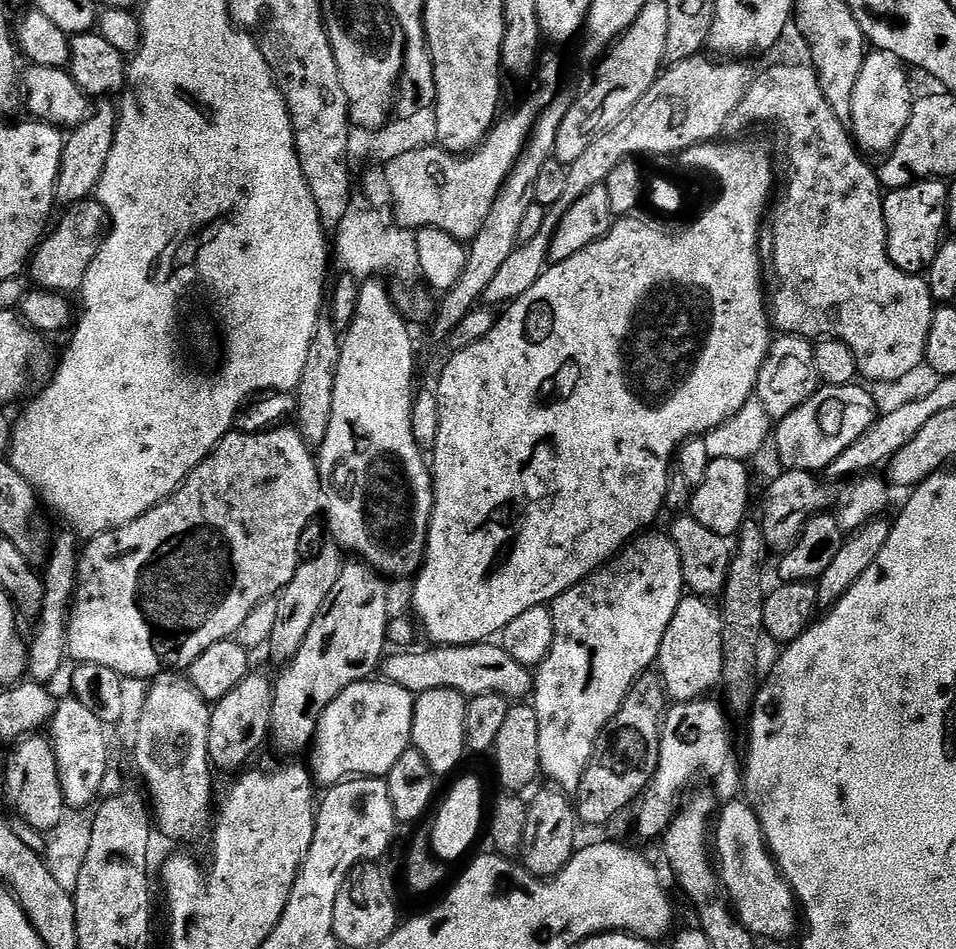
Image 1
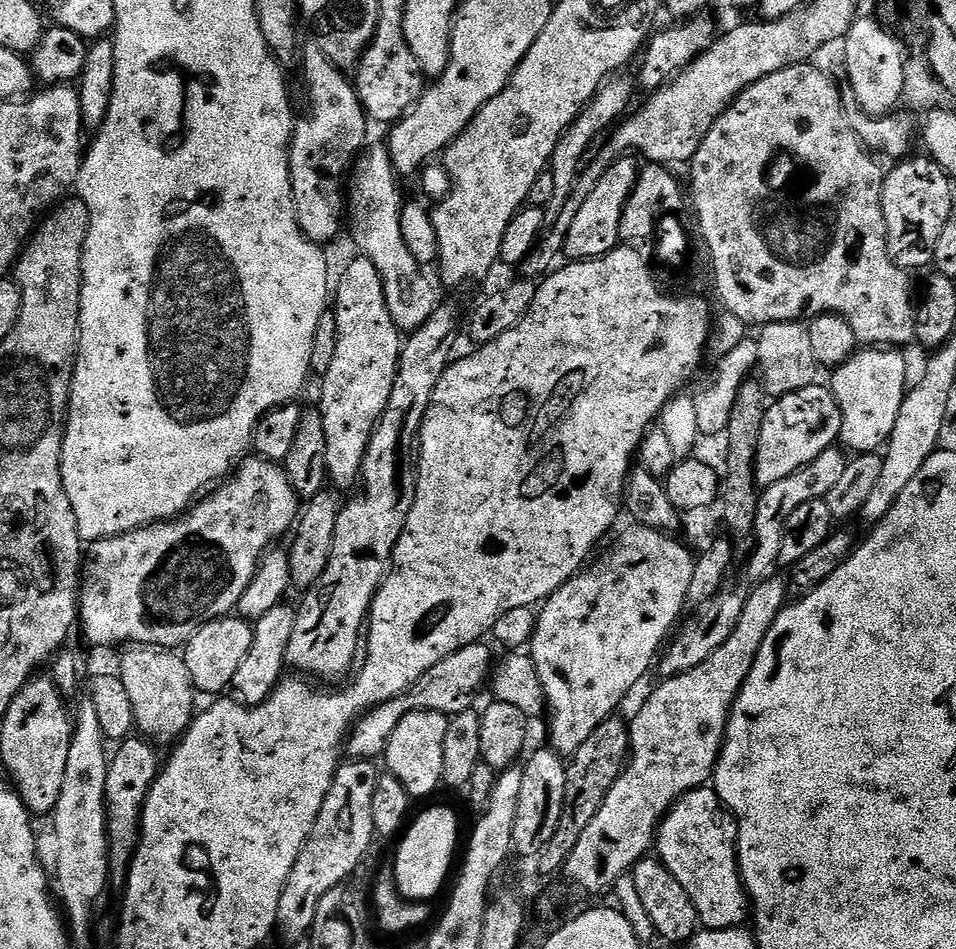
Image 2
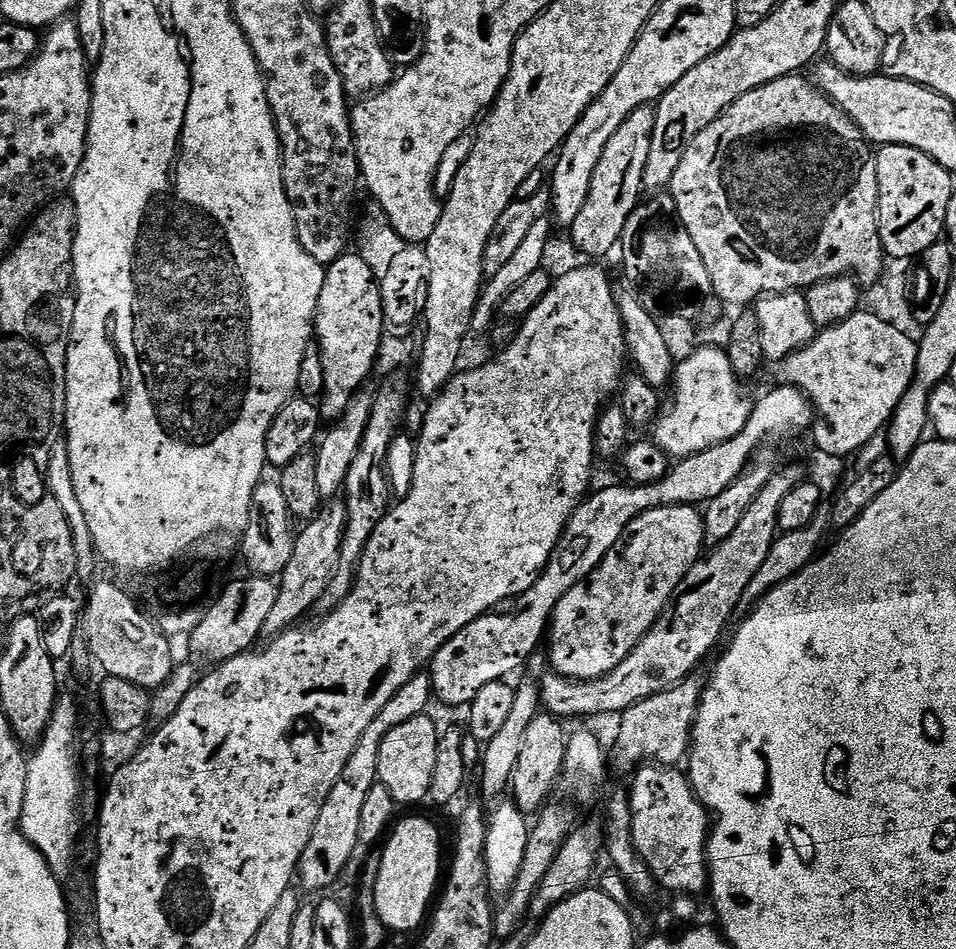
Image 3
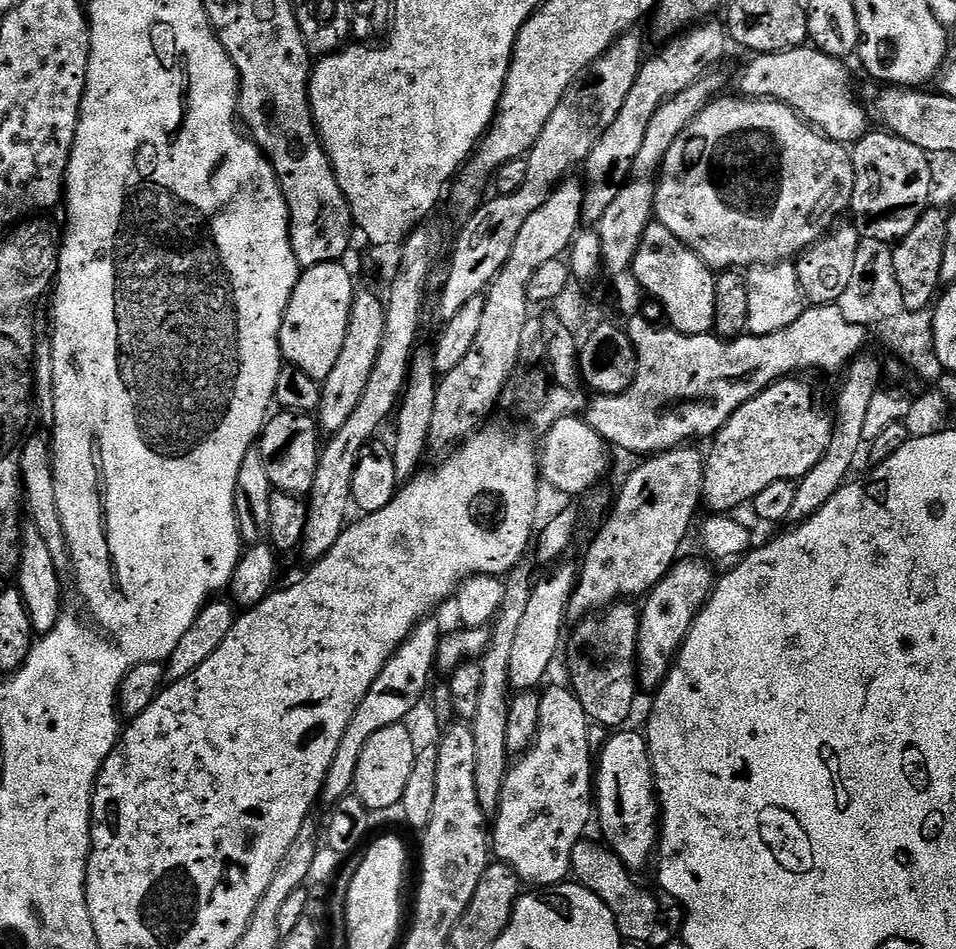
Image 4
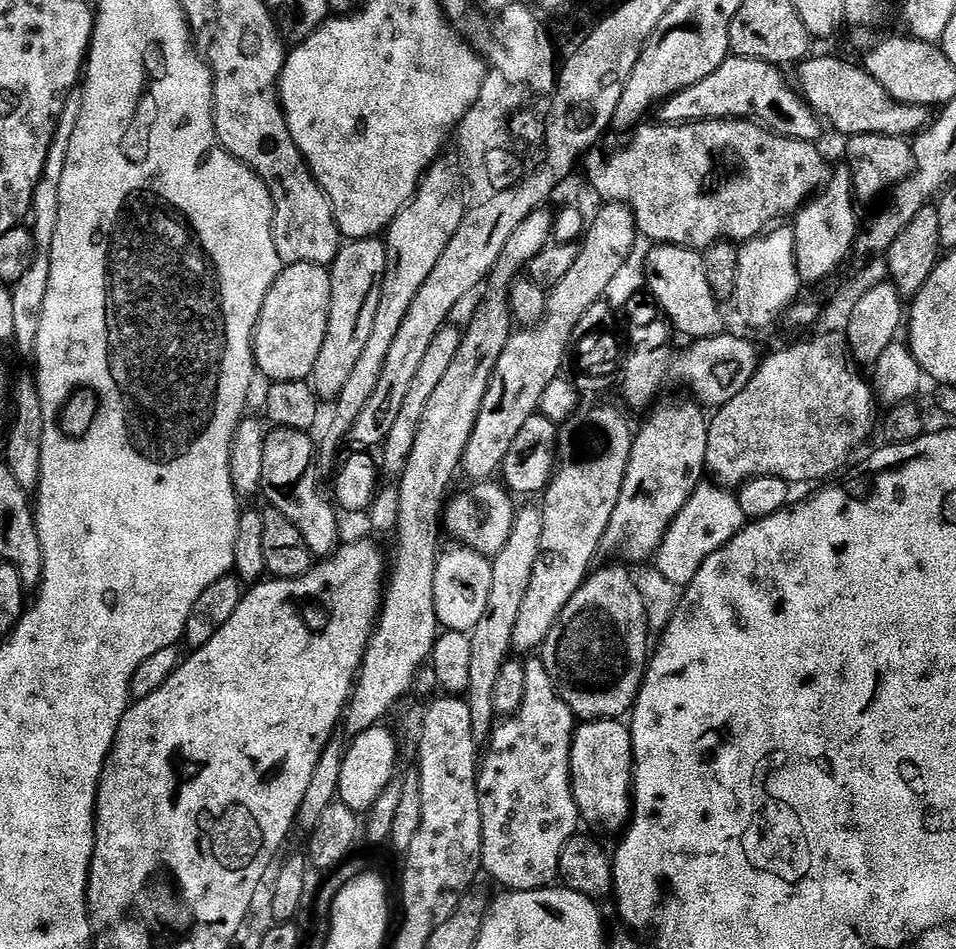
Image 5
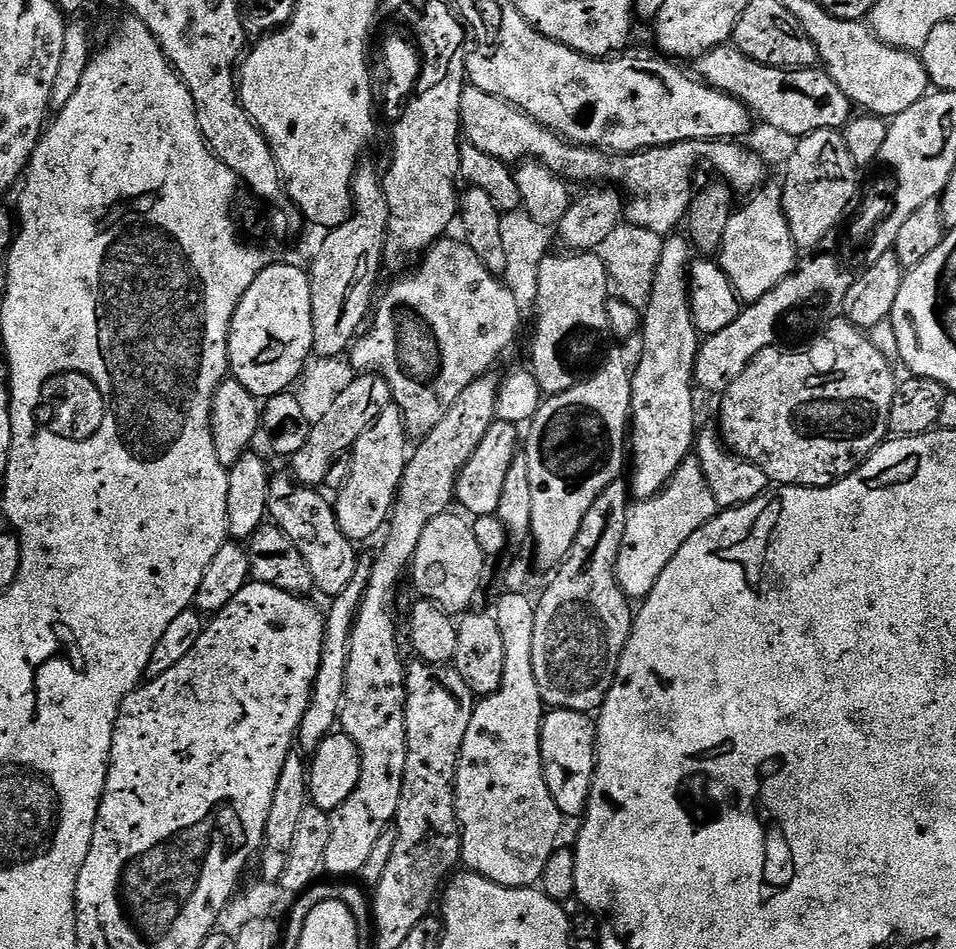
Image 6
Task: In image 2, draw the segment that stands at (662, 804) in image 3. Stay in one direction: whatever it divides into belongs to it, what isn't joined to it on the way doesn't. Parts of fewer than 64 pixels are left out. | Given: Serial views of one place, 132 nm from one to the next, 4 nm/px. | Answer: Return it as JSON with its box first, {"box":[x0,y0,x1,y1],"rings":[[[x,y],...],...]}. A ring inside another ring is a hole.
{"box":[654,786,750,928],"rings":[[[712,786],[692,788],[681,796],[656,834],[654,848],[660,863],[685,887],[707,927],[731,928],[743,925],[747,916],[749,919],[750,896],[741,879],[739,838],[735,815]]]}

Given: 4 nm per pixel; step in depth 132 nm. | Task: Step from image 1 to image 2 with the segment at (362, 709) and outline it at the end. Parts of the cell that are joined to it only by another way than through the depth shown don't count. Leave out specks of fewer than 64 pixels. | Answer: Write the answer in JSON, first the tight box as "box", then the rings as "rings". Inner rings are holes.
{"box":[347,642,494,760],"rings":[[[477,642],[462,646],[454,654],[442,658],[442,662],[438,662],[438,666],[430,666],[430,670],[426,670],[426,674],[422,674],[420,681],[412,685],[404,695],[395,696],[394,699],[377,704],[376,707],[365,712],[356,721],[347,737],[347,755],[357,760],[383,757],[384,751],[388,749],[388,739],[392,737],[394,730],[398,730],[398,722],[402,722],[402,718],[406,714],[410,714],[418,708],[429,708],[435,712],[445,714],[469,711],[470,704],[467,704],[467,700],[483,684],[485,687],[486,681],[494,668],[494,659],[492,660],[486,645],[487,643]]]}

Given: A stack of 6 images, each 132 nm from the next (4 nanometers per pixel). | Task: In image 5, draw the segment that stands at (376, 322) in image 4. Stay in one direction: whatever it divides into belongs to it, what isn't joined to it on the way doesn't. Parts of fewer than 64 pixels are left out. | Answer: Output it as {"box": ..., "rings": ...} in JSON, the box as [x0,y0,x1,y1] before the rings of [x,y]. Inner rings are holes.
{"box":[310,239,388,398],"rings":[[[383,239],[353,240],[341,247],[336,259],[330,265],[332,273],[332,297],[330,298],[330,314],[328,315],[328,329],[326,338],[322,342],[322,350],[318,354],[318,362],[314,362],[314,370],[310,377],[310,384],[321,397],[336,398],[346,382],[350,381],[350,374],[354,371],[362,352],[366,349],[366,342],[374,331],[374,318],[378,315],[379,300],[382,298],[383,280],[387,276],[388,246]]]}

